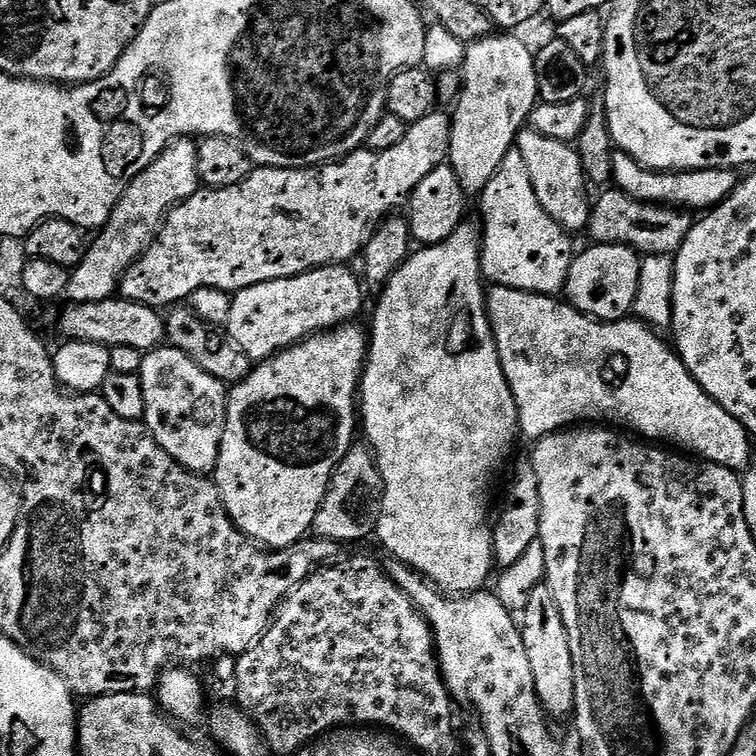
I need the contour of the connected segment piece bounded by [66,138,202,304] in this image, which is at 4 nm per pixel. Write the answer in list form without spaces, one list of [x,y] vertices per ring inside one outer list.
[[[192,138],[173,140],[126,186],[122,198],[118,198],[118,206],[114,206],[108,221],[95,233],[96,241],[89,243],[83,262],[71,269],[66,293],[69,301],[85,304],[110,300],[117,295],[120,279],[128,267],[147,252],[168,213],[200,191],[196,146],[197,141]]]

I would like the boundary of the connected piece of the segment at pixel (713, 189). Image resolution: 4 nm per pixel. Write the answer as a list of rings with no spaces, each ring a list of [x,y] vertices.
[[[621,151],[612,157],[612,174],[615,187],[630,198],[681,210],[711,210],[722,203],[738,183],[737,173],[731,168],[704,168],[701,172],[656,172]]]

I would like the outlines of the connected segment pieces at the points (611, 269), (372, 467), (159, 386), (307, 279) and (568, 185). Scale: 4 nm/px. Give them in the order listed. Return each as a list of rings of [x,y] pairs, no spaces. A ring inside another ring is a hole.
[[[592,244],[588,246],[585,252],[577,251],[568,271],[568,280],[563,286],[563,291],[568,292],[568,296],[566,296],[567,303],[571,304],[584,316],[591,316],[593,320],[607,322],[609,320],[625,319],[636,307],[641,259],[641,253],[621,244]]]
[[[353,443],[352,449],[338,462],[328,493],[312,523],[312,532],[321,540],[334,540],[341,545],[351,540],[364,540],[375,533],[384,501],[384,479],[367,443]]]
[[[161,346],[153,348],[151,352],[147,353],[140,367],[138,373],[140,381],[142,382],[142,394],[146,394],[146,410],[144,411],[143,423],[147,424],[148,431],[152,433],[153,438],[157,440],[162,446],[162,450],[166,450],[166,454],[170,454],[170,458],[174,458],[186,470],[197,474],[212,474],[215,473],[216,463],[218,462],[218,450],[222,442],[222,430],[226,426],[226,410],[228,409],[228,393],[229,389],[219,380],[210,374],[206,374],[206,370],[202,370],[202,366],[198,366],[182,350],[173,348],[171,346]]]
[[[328,264],[324,268],[262,282],[235,293],[226,325],[227,339],[237,344],[253,362],[259,362],[307,340],[309,336],[355,321],[364,304],[364,292],[360,289],[361,277],[355,272],[356,277],[350,269],[343,264]]]
[[[530,126],[520,129],[519,134],[516,135],[514,147],[519,150],[522,159],[526,161],[526,170],[530,173],[530,186],[534,186],[534,194],[538,194],[538,202],[542,202],[542,210],[546,210],[546,214],[550,214],[550,218],[554,218],[554,222],[558,222],[558,226],[562,226],[565,232],[569,234],[583,233],[588,226],[592,204],[590,203],[590,196],[588,200],[590,185],[584,179],[582,162],[580,161],[580,155],[576,153],[575,147],[563,140],[546,138],[535,132]]]

